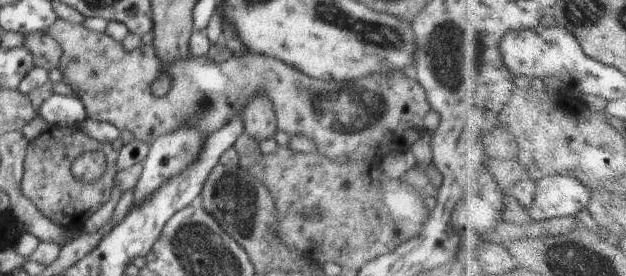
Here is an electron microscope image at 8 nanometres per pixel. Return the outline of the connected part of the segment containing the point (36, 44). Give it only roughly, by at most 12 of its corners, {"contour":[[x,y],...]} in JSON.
{"contour":[[49,33],[26,34],[35,67],[59,67],[62,47]]}

